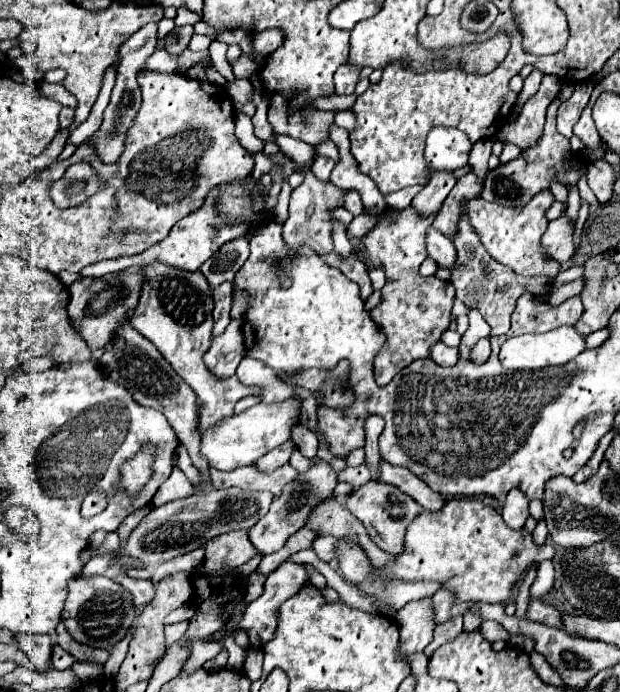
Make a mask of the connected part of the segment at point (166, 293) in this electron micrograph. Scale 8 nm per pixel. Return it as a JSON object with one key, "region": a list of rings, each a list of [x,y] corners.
{"region":[[[155,262],[145,268],[145,278],[139,306],[131,314],[131,326],[149,338],[165,360],[177,370],[177,374],[181,374],[181,378],[195,390],[199,402],[203,404],[199,430],[207,430],[221,418],[233,414],[233,406],[241,398],[257,396],[257,388],[241,384],[237,376],[213,378],[203,362],[203,354],[211,346],[213,296],[211,286],[205,282],[201,272],[183,272]]]}

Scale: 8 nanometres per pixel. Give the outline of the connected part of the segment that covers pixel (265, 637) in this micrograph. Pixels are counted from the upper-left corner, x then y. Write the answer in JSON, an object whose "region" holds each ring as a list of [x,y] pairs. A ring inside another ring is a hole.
{"region":[[[291,560],[283,562],[277,570],[273,570],[273,572],[267,576],[263,594],[245,608],[245,614],[243,614],[241,622],[231,630],[231,634],[233,634],[235,630],[245,630],[247,636],[249,636],[249,640],[251,640],[251,644],[253,644],[255,648],[259,648],[259,646],[263,646],[265,642],[269,642],[269,638],[275,638],[277,614],[279,614],[279,608],[281,608],[283,600],[285,600],[285,598],[291,598],[293,594],[297,594],[307,582],[309,582],[309,574],[307,574],[307,570],[305,570],[303,566],[293,564]]]}

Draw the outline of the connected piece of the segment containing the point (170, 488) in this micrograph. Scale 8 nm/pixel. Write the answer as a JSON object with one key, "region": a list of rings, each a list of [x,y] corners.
{"region":[[[175,466],[173,472],[171,472],[171,478],[157,490],[151,504],[154,507],[159,507],[165,502],[171,502],[171,500],[177,500],[177,498],[184,498],[191,496],[195,490],[191,486],[191,482],[183,476],[183,472]]]}

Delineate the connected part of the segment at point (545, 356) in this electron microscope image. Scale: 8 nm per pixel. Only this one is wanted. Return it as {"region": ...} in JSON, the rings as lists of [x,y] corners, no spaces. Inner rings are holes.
{"region":[[[561,326],[553,332],[545,334],[521,334],[517,338],[509,338],[499,352],[499,360],[507,370],[521,370],[521,368],[545,368],[565,364],[573,360],[579,352],[585,350],[585,338],[577,334],[571,326]]]}

